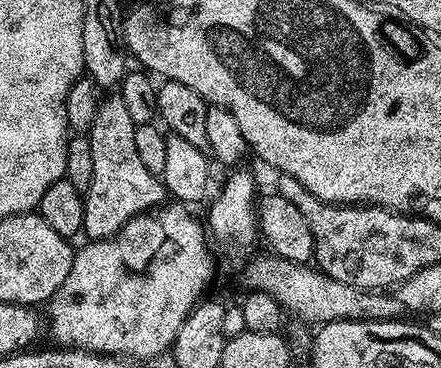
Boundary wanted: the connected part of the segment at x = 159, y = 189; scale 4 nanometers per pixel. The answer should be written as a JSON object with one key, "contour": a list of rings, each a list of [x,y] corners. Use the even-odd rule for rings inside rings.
{"contour":[[[120,96],[100,99],[95,120],[87,132],[91,144],[93,175],[91,184],[83,194],[83,234],[86,239],[113,238],[137,214],[152,211],[166,201],[165,183],[158,175],[147,172],[135,148],[137,127]]]}

